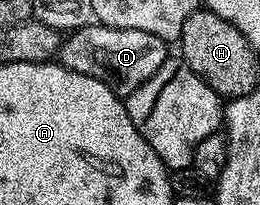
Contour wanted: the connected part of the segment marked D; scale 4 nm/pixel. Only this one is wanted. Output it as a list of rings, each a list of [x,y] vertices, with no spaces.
[[[89,23],[69,32],[61,40],[58,61],[70,71],[78,71],[82,75],[105,81],[115,93],[127,95],[146,83],[146,79],[150,79],[154,71],[158,71],[158,67],[169,60],[168,49],[169,42],[158,35],[150,35],[150,31],[111,29],[108,25]]]

